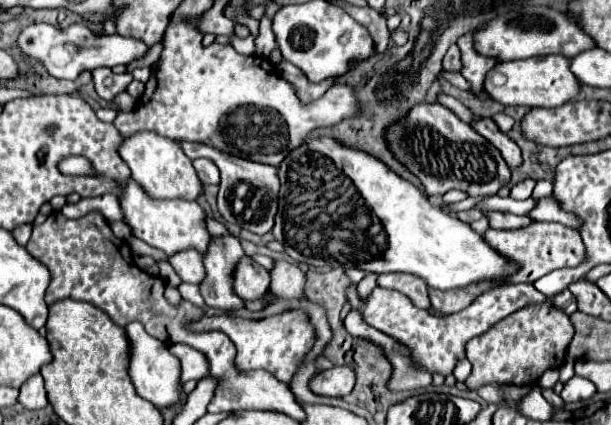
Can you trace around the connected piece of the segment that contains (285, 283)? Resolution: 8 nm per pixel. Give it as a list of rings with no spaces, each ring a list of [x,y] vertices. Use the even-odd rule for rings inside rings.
[[[276,261],[272,271],[272,293],[278,299],[304,299],[306,273],[288,261]]]

